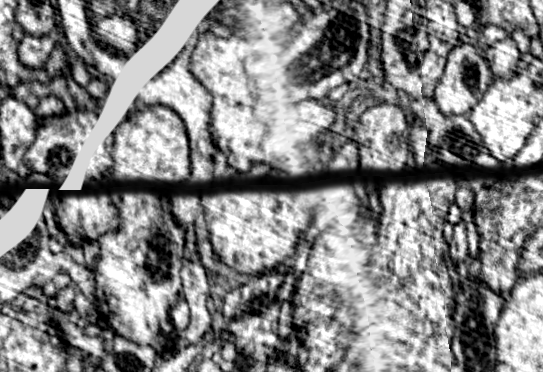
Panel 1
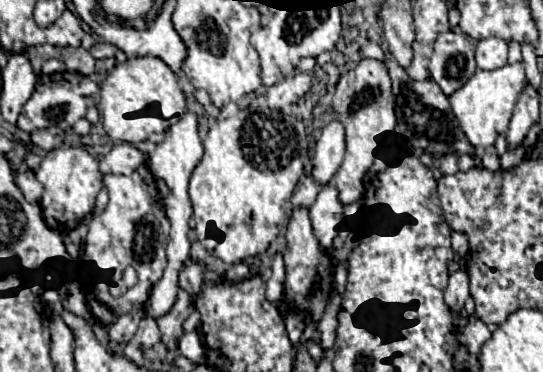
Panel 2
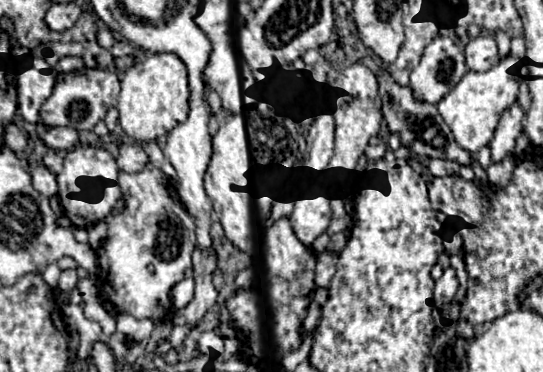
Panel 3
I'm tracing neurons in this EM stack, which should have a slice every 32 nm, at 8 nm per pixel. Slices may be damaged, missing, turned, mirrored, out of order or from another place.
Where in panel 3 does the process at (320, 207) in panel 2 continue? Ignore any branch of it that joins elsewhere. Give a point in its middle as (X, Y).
(311, 214)

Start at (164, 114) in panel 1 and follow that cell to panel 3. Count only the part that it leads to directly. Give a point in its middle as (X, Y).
(154, 96)

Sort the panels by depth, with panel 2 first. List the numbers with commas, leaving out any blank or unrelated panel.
2, 3, 1

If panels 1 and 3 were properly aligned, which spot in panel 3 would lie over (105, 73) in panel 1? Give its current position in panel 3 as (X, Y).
(130, 38)

